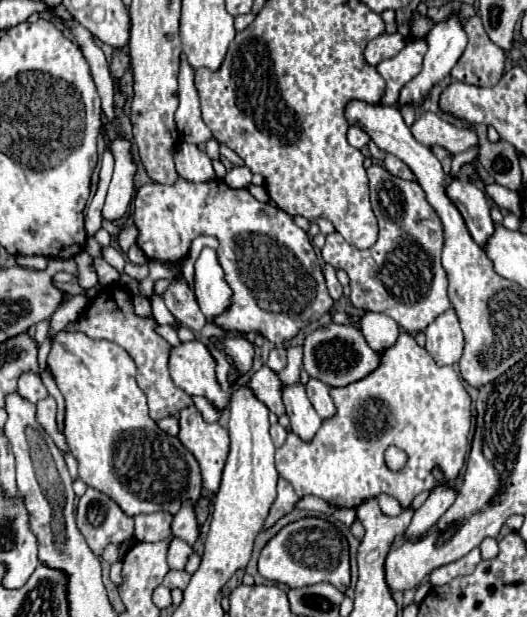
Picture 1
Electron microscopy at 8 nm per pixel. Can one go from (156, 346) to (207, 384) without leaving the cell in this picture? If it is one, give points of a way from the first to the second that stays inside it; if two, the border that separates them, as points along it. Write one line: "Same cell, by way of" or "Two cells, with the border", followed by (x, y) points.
Two cells, with the border (174, 347), (170, 351), (168, 363), (171, 378), (177, 388), (181, 388), (181, 390), (184, 390), (193, 397)

